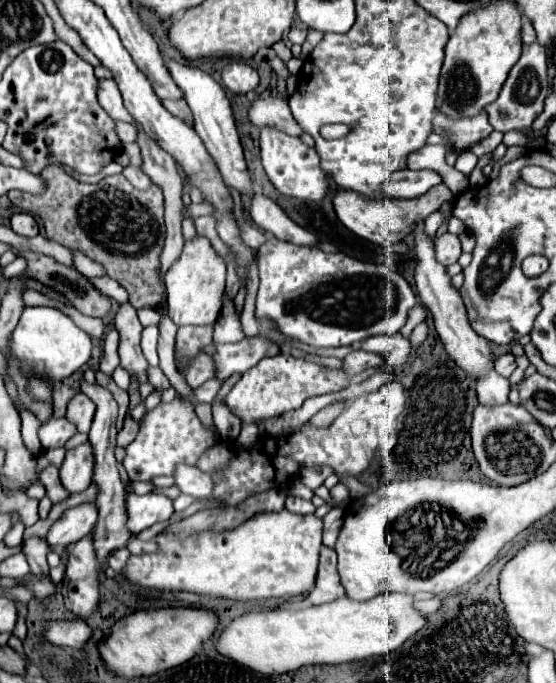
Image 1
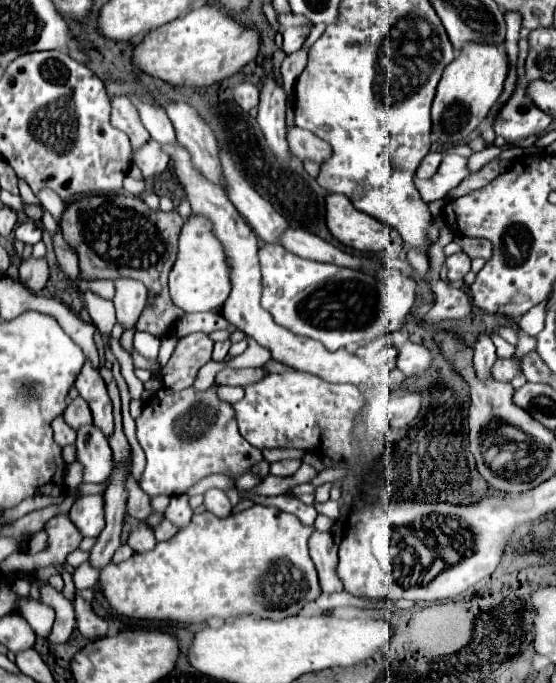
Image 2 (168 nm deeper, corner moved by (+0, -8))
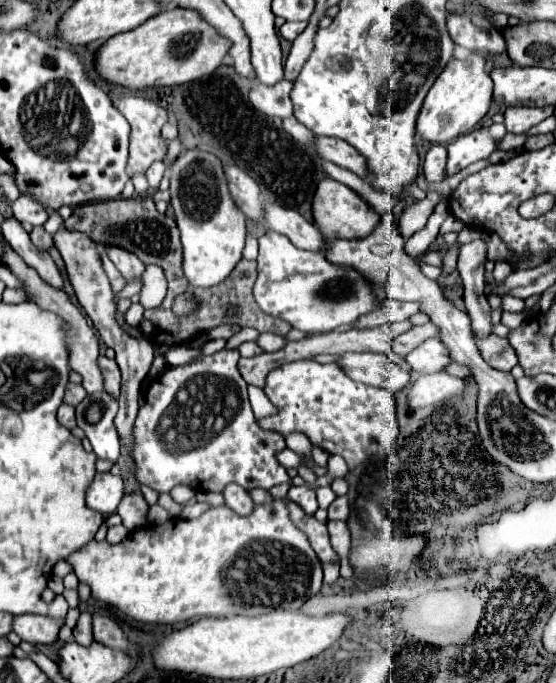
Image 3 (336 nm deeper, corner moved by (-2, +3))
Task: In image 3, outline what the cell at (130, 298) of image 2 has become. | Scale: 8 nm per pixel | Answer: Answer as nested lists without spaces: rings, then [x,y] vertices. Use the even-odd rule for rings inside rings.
[[[106,248],[108,252],[108,258],[114,262],[114,266],[120,270],[120,274],[124,276],[126,282],[134,282],[134,280],[140,280],[146,266],[132,254],[132,252],[126,252],[126,250],[120,250],[120,248]]]

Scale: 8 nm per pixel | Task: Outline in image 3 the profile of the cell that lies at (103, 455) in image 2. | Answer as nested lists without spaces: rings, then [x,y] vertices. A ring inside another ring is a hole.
[[[98,392],[98,396],[86,396],[82,404],[76,406],[76,422],[78,428],[84,430],[90,440],[94,454],[100,460],[118,462],[120,444],[118,434],[114,432],[114,416],[118,410],[118,402],[112,400],[106,392]]]

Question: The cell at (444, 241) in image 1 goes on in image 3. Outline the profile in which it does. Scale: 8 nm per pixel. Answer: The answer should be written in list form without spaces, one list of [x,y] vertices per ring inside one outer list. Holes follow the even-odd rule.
[[[472,240],[460,246],[458,272],[464,282],[466,312],[472,318],[472,330],[478,338],[488,338],[492,334],[490,324],[492,308],[484,294],[484,262],[486,262],[486,244],[482,240]]]

